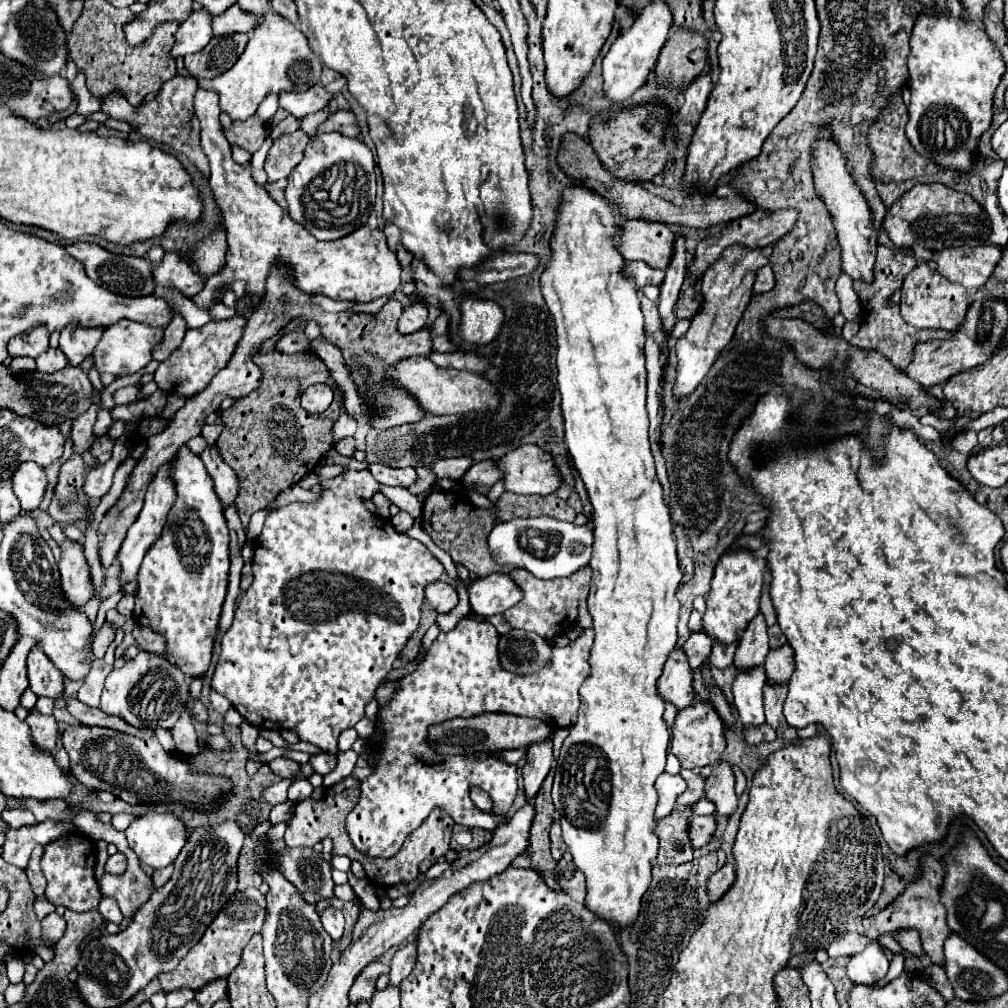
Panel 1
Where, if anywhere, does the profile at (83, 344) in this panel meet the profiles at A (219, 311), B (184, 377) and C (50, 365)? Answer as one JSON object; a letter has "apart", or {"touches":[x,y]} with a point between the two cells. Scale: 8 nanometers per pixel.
{"A":"apart","B":"apart","C":{"touches":[63,355]}}

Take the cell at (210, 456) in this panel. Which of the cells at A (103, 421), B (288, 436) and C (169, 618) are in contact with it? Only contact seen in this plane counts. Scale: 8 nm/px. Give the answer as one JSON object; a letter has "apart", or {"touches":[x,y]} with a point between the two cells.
{"A":"apart","B":{"touches":[230,468]},"C":{"touches":[211,482]}}

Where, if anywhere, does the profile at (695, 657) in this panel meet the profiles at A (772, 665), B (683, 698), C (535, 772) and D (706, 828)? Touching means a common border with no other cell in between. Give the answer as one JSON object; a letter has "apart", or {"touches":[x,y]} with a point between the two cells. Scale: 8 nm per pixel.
{"A":"apart","B":{"touches":[687,658]},"C":"apart","D":"apart"}

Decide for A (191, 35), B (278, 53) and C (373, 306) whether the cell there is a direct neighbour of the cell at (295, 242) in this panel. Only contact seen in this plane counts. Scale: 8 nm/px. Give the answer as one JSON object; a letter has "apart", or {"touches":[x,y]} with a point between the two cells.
{"A":"apart","B":{"touches":[215,93]},"C":{"touches":[373,298]}}

